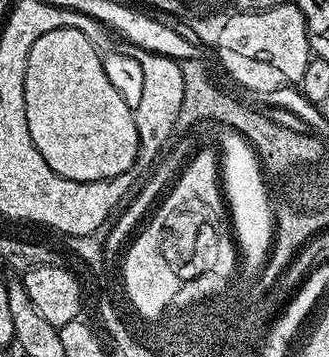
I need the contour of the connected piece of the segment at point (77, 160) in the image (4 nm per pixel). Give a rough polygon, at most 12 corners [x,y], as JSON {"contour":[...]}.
{"contour":[[78,29],[32,44],[25,119],[54,172],[134,166],[133,107]]}

